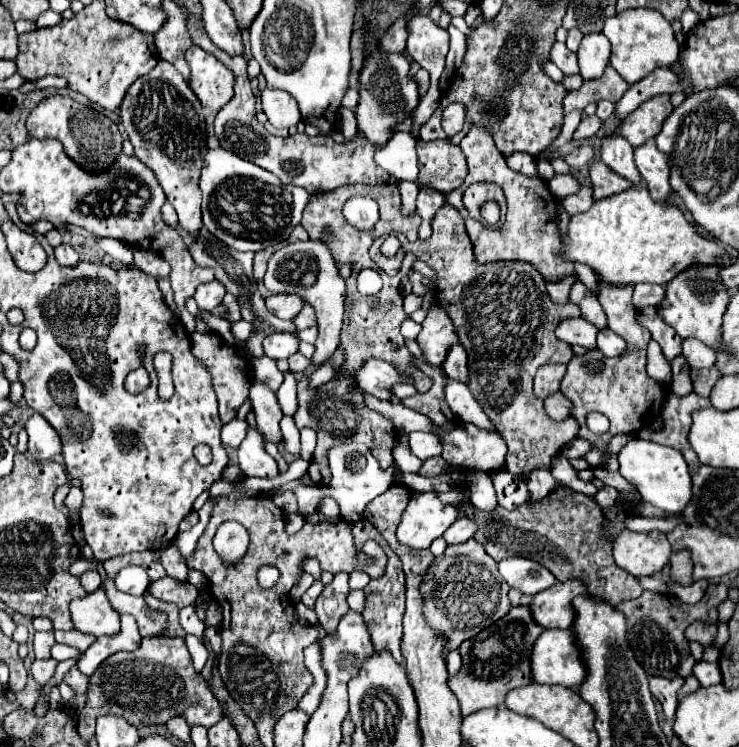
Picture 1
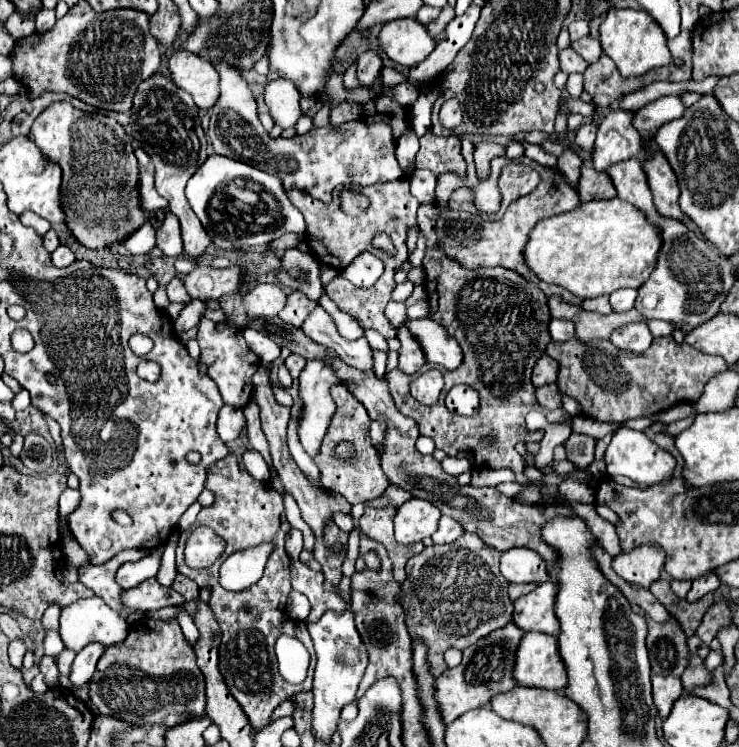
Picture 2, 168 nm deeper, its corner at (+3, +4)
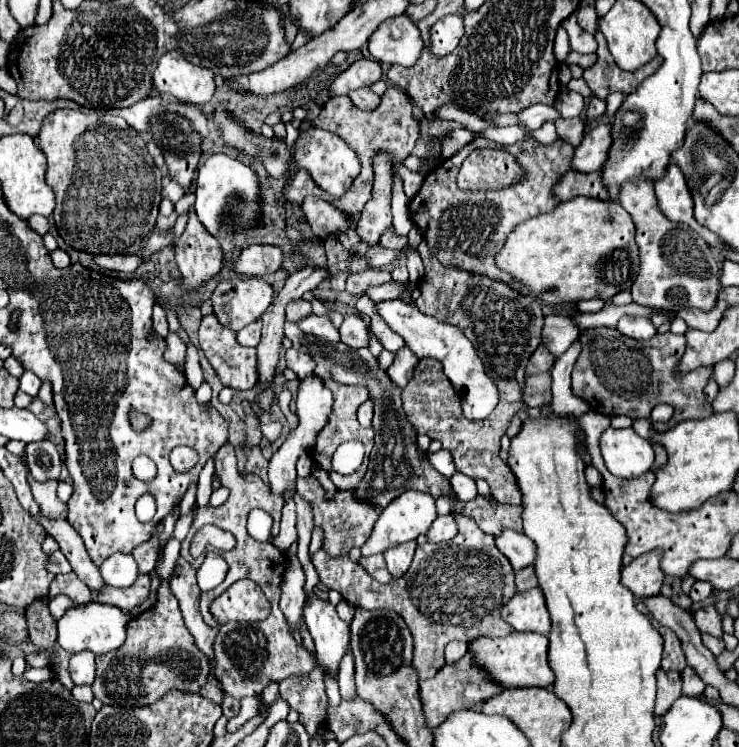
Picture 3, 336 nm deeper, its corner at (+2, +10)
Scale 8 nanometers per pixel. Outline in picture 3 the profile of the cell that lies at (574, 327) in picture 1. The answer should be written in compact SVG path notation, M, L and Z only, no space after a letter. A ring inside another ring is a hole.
M550 315L546 317L544 329L542 329L542 345L554 355L560 357L580 335L580 329L574 325L570 317L560 317L560 315Z

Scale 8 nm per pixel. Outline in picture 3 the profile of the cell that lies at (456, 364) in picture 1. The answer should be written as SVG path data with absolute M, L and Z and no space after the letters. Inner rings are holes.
M400 299L378 301L378 303L374 303L374 309L392 331L402 335L402 339L406 341L406 345L414 351L414 355L418 359L432 357L432 359L438 359L442 363L446 377L450 379L456 395L460 397L462 411L466 417L470 417L470 421L486 419L494 411L494 407L498 405L496 383L488 377L484 363L480 361L472 341L468 341L468 337L464 337L464 333L458 327L442 323L430 315L424 315L422 311L416 309L416 305L408 305Z

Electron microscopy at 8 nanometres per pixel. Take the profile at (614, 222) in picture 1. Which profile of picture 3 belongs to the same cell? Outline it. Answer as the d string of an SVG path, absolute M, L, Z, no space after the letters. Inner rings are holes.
M576 197L566 203L558 203L556 209L536 215L512 229L504 249L496 255L498 269L510 273L516 281L532 291L532 295L546 305L578 303L582 299L612 299L616 293L626 291L638 277L640 257L634 241L634 225L628 211L618 201L596 201L588 197Z

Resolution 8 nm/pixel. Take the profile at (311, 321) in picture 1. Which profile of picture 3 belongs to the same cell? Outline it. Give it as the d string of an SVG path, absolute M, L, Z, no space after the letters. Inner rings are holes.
M298 299L286 305L286 321L300 321L312 313L312 303L306 299Z

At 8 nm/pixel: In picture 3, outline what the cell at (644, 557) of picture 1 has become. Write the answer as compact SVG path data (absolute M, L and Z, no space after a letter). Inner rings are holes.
M644 553L622 569L622 583L632 591L634 599L648 599L660 593L664 573L660 569L660 553Z

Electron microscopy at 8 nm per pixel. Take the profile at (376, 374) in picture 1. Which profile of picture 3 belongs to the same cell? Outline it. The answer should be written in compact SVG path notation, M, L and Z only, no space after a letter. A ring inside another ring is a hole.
M308 315L304 319L300 319L300 323L296 323L304 333L326 339L326 341L340 341L340 333L338 329L332 325L332 321L328 317L318 317L318 315Z

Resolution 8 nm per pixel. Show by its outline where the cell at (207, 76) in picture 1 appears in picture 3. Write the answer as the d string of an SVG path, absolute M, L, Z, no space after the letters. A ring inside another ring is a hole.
M170 51L160 57L154 71L152 89L176 97L178 101L204 105L214 95L214 73L192 65L178 51Z

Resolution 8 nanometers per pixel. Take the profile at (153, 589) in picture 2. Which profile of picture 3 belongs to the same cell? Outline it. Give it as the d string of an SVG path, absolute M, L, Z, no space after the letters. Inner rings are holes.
M140 575L130 587L126 589L114 589L104 585L102 589L98 589L94 593L94 601L96 603L106 603L106 605L114 605L122 611L130 611L136 605L140 605L150 593L150 577L148 575Z

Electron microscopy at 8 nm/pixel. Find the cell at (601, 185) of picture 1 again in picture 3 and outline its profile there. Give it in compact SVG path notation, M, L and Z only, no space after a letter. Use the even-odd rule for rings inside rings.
M568 171L554 185L554 197L558 201L570 201L570 199L580 197L580 195L582 197L590 197L590 199L598 199L598 201L606 201L608 199L608 191L606 191L598 171L596 173Z

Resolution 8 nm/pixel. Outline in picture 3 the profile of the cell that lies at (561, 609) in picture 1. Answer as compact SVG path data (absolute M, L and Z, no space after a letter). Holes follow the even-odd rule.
M540 589L516 593L500 611L500 617L514 631L536 631L542 635L550 633L550 615Z

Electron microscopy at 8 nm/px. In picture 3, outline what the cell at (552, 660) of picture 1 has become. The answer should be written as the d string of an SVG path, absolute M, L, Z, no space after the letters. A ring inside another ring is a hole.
M510 633L508 637L478 637L468 643L472 663L488 673L488 679L500 687L546 687L554 683L548 667L548 637L540 633Z

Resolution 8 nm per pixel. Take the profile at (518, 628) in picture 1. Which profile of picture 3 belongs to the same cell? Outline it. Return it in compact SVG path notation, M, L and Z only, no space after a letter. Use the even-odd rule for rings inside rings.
M470 655L462 657L458 663L444 665L432 679L420 681L420 701L422 701L422 711L426 715L426 725L428 725L428 729L434 729L452 711L472 709L478 703L486 701L488 697L492 697L492 695L496 695L500 691L502 691L502 687L498 687L492 681L488 681L488 675L484 671L480 671L476 665L472 665L472 657Z

